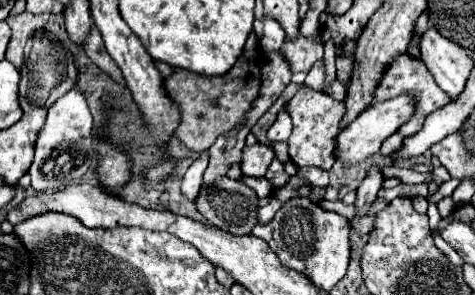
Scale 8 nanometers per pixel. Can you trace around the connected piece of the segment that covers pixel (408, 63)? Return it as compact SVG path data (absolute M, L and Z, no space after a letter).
M405 52L405 56L395 56L393 58L393 64L389 64L389 68L385 68L385 76L381 78L381 84L377 84L377 92L373 94L373 104L381 104L381 102L385 102L389 98L395 98L399 94L405 94L405 92L411 92L413 94L413 98L415 98L415 112L399 128L401 136L415 134L421 128L421 124L427 118L427 114L431 114L433 110L437 110L441 106L445 106L451 100L451 96L447 96L447 92L437 86L437 82L433 80L431 72L425 68L425 64L419 58L411 56L409 52Z

